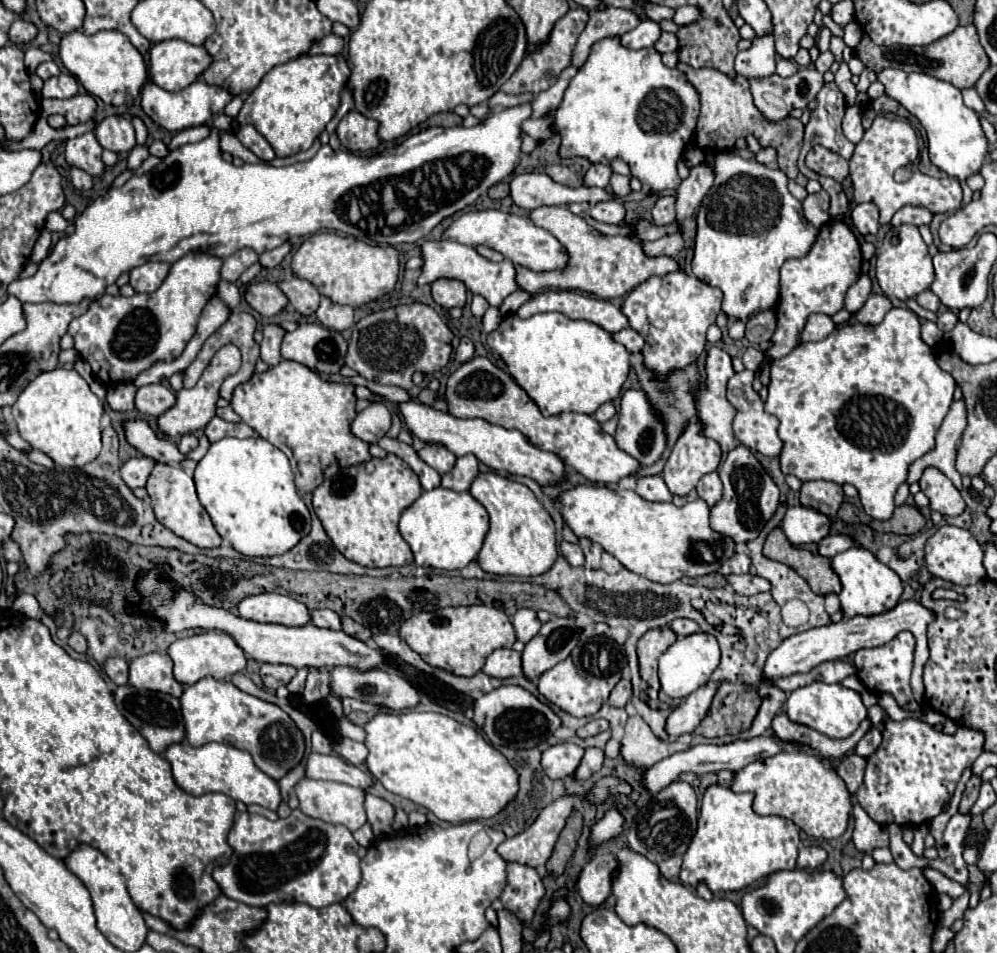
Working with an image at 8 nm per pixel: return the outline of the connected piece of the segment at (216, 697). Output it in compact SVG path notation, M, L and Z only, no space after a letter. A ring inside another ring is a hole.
M209 676L193 686L185 686L181 696L181 712L185 720L185 738L191 746L223 742L247 750L257 768L261 768L273 780L281 780L305 758L305 738L293 718L277 704L245 694L231 682L211 680Z

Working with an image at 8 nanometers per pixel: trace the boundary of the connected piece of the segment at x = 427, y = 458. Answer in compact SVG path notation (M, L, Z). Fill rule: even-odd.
M425 444L419 452L419 458L425 462L425 464L429 464L431 468L435 468L439 474L445 474L445 472L449 472L451 468L453 468L453 464L455 464L455 454L453 452L449 452L445 446L441 446L441 444Z

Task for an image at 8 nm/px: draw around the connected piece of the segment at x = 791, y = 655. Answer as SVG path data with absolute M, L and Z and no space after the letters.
M903 600L897 604L897 608L887 610L883 614L877 616L855 616L855 618L843 618L841 622L831 622L827 626L819 626L819 628L811 628L807 632L789 636L787 640L783 640L767 658L765 662L765 678L767 680L777 680L781 676L791 676L797 672L809 672L811 668L819 666L821 662L829 662L829 660L839 660L849 656L851 652L857 652L861 648L877 648L887 644L889 640L893 640L899 632L909 630L915 640L917 640L917 650L915 650L915 666L913 666L913 676L911 676L911 688L913 688L913 696L919 704L923 704L923 694L925 694L925 686L923 686L923 664L927 662L929 656L929 648L927 648L927 624L931 624L935 620L935 612L925 608L921 602L917 600Z

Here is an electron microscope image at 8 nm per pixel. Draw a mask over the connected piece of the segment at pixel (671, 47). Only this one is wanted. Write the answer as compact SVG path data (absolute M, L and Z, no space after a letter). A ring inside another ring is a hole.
M663 32L661 38L655 42L655 50L657 52L675 52L679 48L679 38L671 32Z

